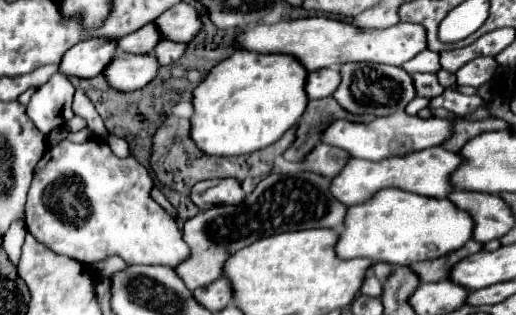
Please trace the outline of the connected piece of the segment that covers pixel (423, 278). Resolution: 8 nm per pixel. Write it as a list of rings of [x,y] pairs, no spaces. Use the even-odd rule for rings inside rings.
[[[470,240],[470,244],[466,244],[466,248],[460,248],[458,252],[452,252],[450,256],[442,256],[442,260],[430,260],[430,262],[422,262],[422,264],[412,264],[410,270],[414,274],[418,274],[420,282],[442,282],[448,280],[450,268],[454,264],[458,264],[460,260],[464,260],[466,256],[480,252],[482,246],[474,240]]]

